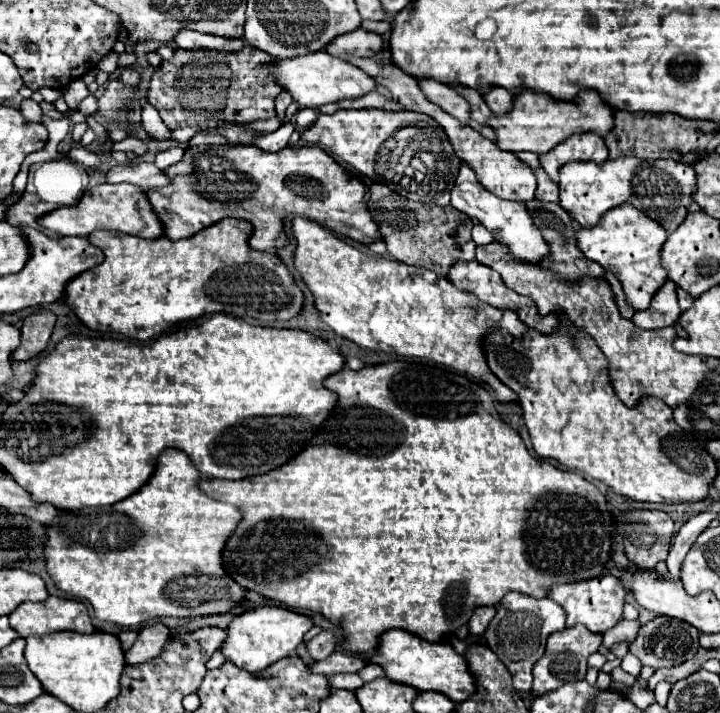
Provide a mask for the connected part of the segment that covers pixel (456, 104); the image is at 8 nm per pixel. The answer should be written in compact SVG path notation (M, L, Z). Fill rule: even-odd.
M424 79L419 81L418 84L428 101L436 103L440 109L450 113L458 121L468 123L468 119L470 119L470 105L452 87L444 85L444 83L438 83L438 81L432 81L432 79Z

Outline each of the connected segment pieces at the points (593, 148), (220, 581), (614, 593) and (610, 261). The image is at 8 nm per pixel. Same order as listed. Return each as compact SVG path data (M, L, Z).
M582 133L582 135L568 137L568 139L554 147L550 153L540 155L542 167L554 183L558 183L560 167L570 163L570 161L604 163L606 159L608 159L606 143L596 133Z
M166 449L160 453L154 473L130 497L110 507L84 507L80 511L60 511L46 529L44 561L54 585L78 599L90 601L94 615L122 627L138 627L148 619L162 617L202 617L228 613L242 601L246 589L226 577L222 569L222 545L240 521L238 509L210 499L198 489L200 473L190 465L186 453Z
M600 575L590 581L552 585L550 593L546 597L556 601L566 611L566 627L574 627L574 625L582 623L592 633L604 633L606 629L612 629L622 619L626 589L622 589L622 585L616 577Z
M622 205L618 209L610 209L610 213L604 213L596 227L580 229L576 233L576 245L586 259L612 271L622 283L626 303L634 311L642 311L648 309L656 289L666 281L666 273L662 273L662 265L658 265L658 253L666 237L666 231L646 213L634 209L632 205Z

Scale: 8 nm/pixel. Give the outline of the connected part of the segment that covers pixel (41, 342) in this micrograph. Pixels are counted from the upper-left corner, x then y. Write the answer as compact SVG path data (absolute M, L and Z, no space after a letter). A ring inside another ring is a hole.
M40 309L36 313L30 313L20 327L20 333L22 333L20 345L12 353L12 359L14 361L28 361L32 357L38 357L50 341L54 323L56 323L56 315L48 309Z

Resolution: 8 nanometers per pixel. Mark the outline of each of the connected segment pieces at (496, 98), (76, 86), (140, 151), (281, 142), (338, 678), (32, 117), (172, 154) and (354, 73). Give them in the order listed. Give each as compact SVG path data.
M492 87L490 93L484 93L482 97L484 97L486 105L490 105L490 111L496 115L508 113L512 109L512 95L510 95L510 91L506 91L502 87Z
M78 79L78 81L72 81L72 83L68 85L68 89L66 89L68 107L70 107L70 109L76 109L76 107L78 107L78 101L80 101L80 99L84 99L86 95L90 95L90 91L88 91L88 85L86 85L82 79Z
M124 139L124 141L118 141L118 143L114 143L114 149L118 149L118 151L132 151L132 153L136 153L136 155L144 155L144 153L148 153L148 145L146 145L146 141L142 141L142 139Z
M286 123L274 133L268 133L264 137L254 137L250 141L250 145L256 145L256 147L260 147L264 151L280 151L280 149L284 149L288 145L288 139L290 139L292 133L294 133L294 127L290 123Z
M338 673L332 675L328 681L330 681L330 689L346 689L346 691L356 691L364 685L364 681L356 673Z
M24 99L22 105L20 105L20 111L28 121L34 121L34 123L38 123L40 117L42 117L42 109L34 99Z
M174 145L174 147L170 147L170 149L166 149L166 151L162 151L162 153L156 155L156 165L164 171L170 165L178 163L182 157L184 157L184 149L180 145Z
M308 53L304 57L282 59L276 65L270 65L270 71L276 75L276 81L284 85L284 89L292 95L300 107L320 107L328 103L338 103L344 99L358 99L376 89L376 81L368 77L362 69L350 65L344 59L330 57L330 53Z

